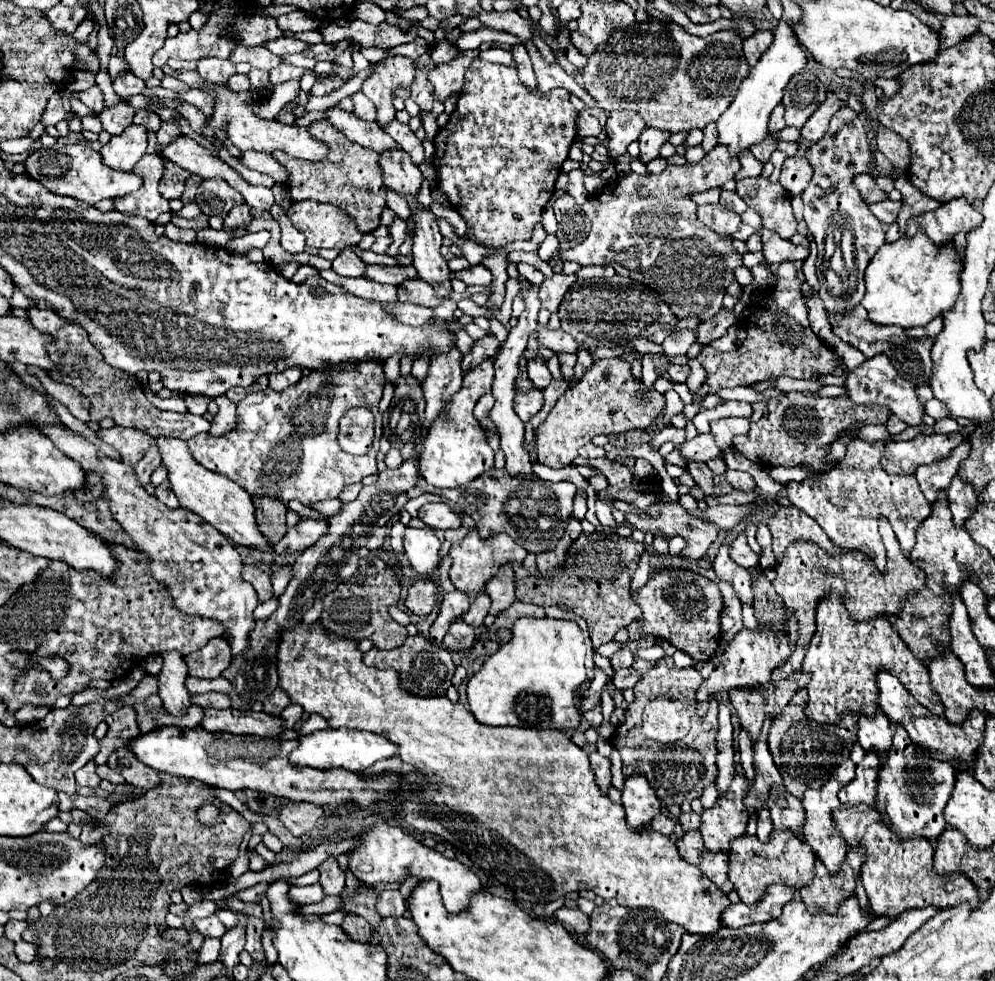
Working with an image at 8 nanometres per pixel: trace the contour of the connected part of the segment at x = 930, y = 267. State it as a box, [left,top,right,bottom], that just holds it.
[862,229,962,329]

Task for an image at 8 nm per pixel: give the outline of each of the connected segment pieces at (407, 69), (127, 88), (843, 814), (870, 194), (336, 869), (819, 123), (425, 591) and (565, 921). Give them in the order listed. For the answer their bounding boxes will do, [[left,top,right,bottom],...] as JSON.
[[362,55,414,125],[112,71,146,101],[834,803,978,917],[852,173,886,203],[320,857,344,895],[800,93,844,141],[406,579,438,615],[554,907,590,935]]

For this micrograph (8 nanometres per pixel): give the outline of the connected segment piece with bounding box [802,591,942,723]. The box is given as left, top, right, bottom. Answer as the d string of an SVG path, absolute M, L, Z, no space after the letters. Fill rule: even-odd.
M832 591L818 599L816 623L818 629L802 663L802 669L812 673L812 681L808 685L808 703L804 707L808 719L818 723L838 723L844 713L872 715L878 705L876 671L880 669L896 675L918 703L928 707L932 713L942 715L942 703L932 687L928 687L928 669L920 659L914 657L886 615L878 615L868 621L856 621L848 613L842 593Z

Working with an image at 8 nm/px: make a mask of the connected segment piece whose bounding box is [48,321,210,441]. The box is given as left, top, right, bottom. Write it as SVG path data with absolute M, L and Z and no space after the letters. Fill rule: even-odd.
M62 321L60 329L52 329L52 327L48 327L48 329L50 329L48 333L52 333L52 337L54 337L54 343L48 349L48 353L52 355L54 363L60 367L60 371L56 375L52 375L52 379L72 385L84 397L88 397L92 401L90 417L94 421L110 417L110 419L114 419L116 425L140 427L140 429L146 429L152 437L176 437L176 439L184 439L184 441L190 439L194 433L210 429L210 423L202 415L176 413L176 411L166 413L166 411L156 409L144 397L142 385L138 383L138 379L134 375L124 373L122 369L114 369L102 361L102 355L96 351L96 347L92 347L92 343L88 341L88 333L80 325Z

